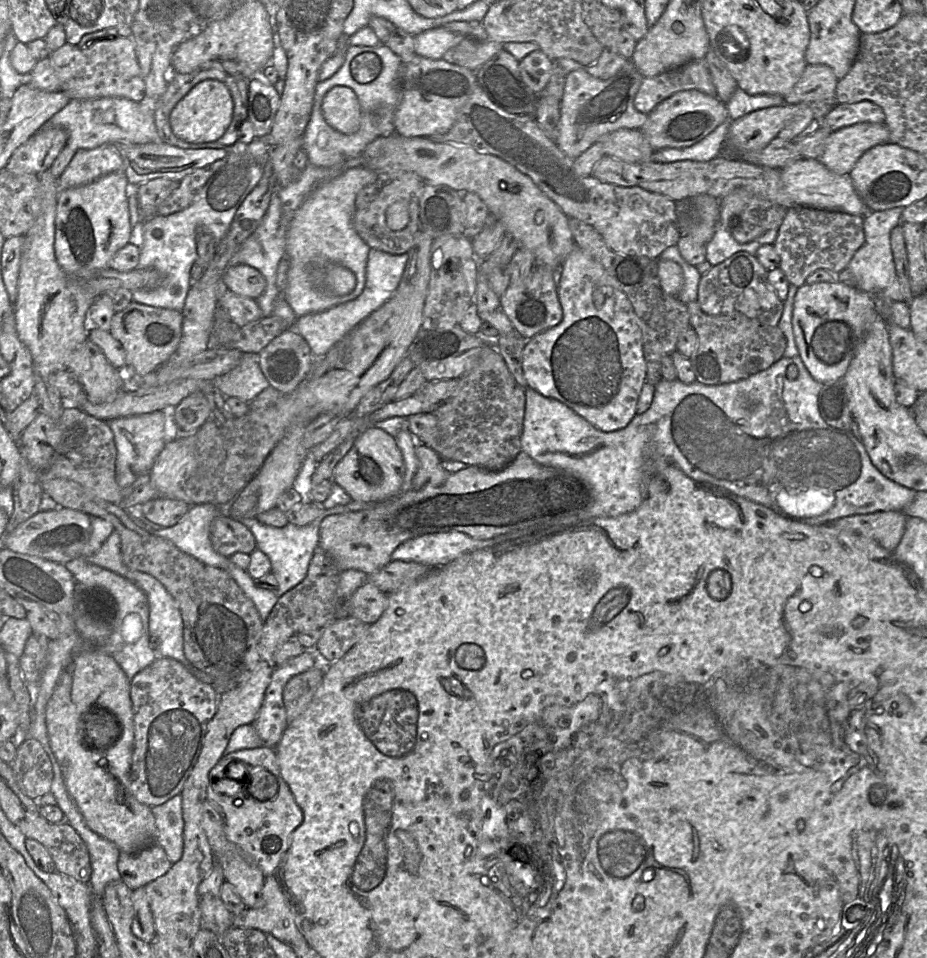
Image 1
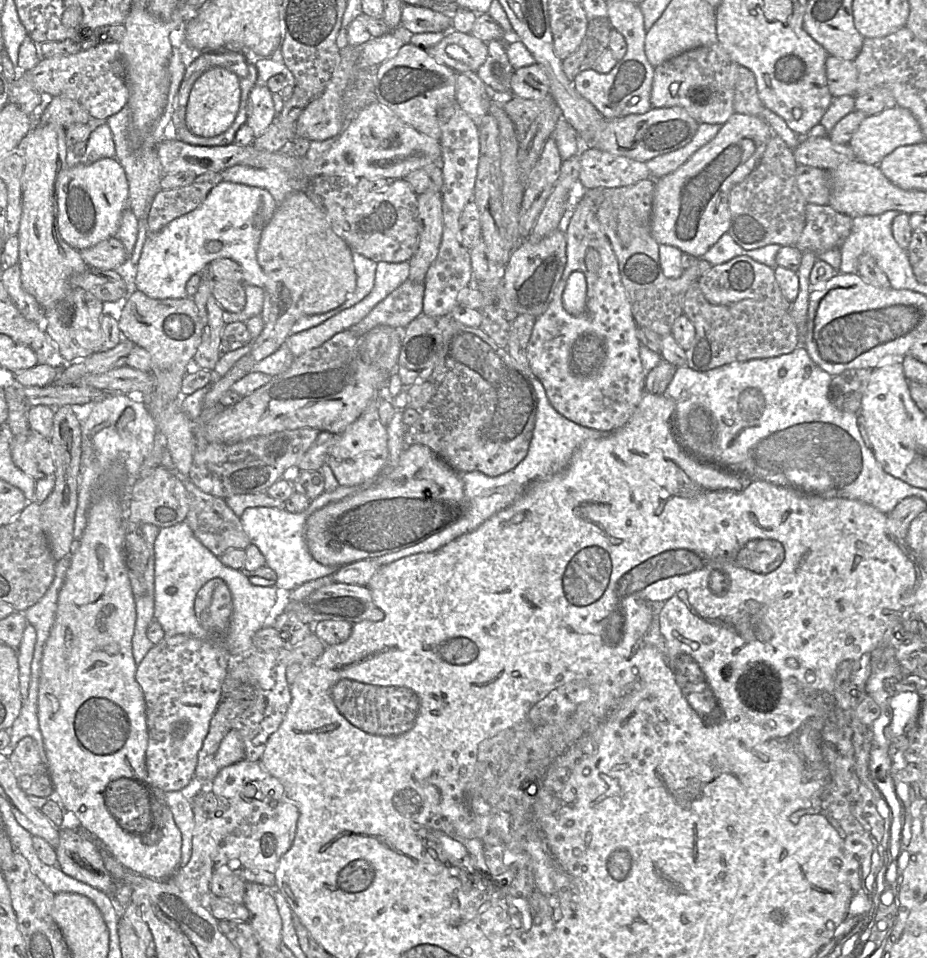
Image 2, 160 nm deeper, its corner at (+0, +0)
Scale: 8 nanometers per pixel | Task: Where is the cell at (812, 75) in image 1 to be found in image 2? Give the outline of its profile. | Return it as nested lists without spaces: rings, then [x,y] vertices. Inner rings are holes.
[[[829,56],[826,60],[826,77],[832,97],[854,96],[858,73],[854,61]]]

